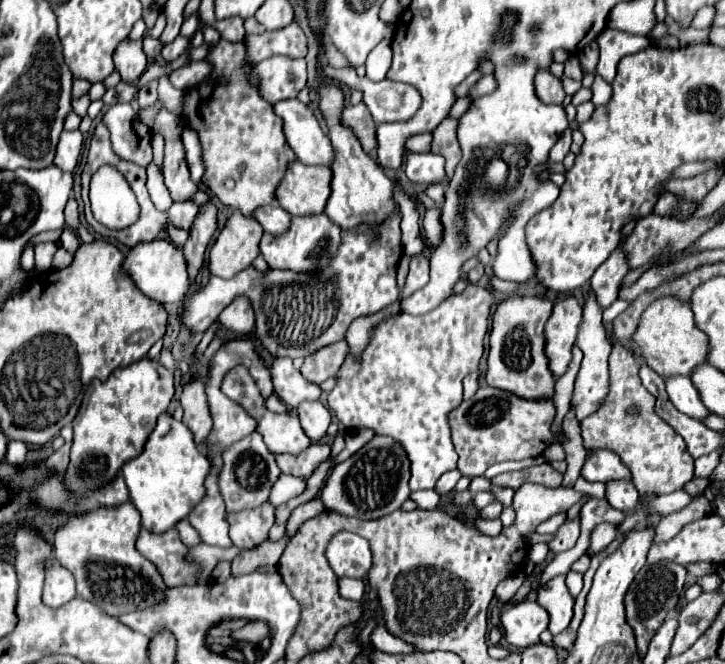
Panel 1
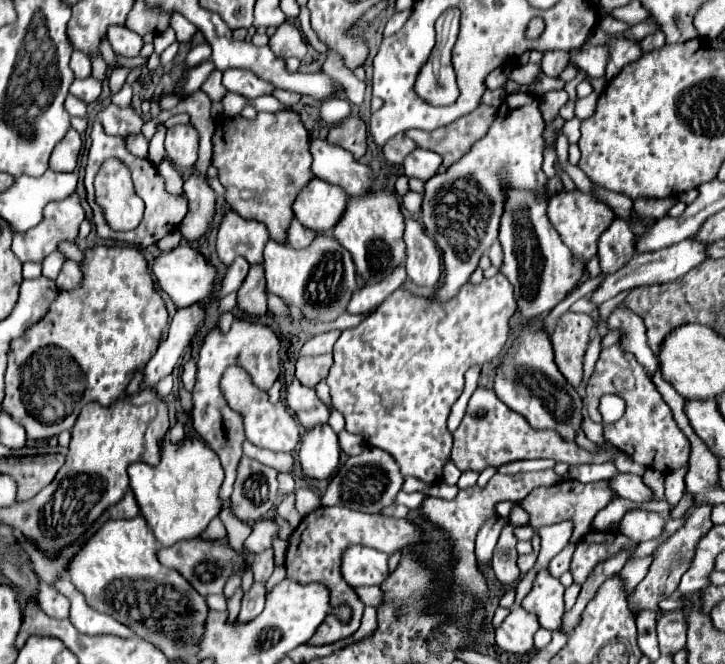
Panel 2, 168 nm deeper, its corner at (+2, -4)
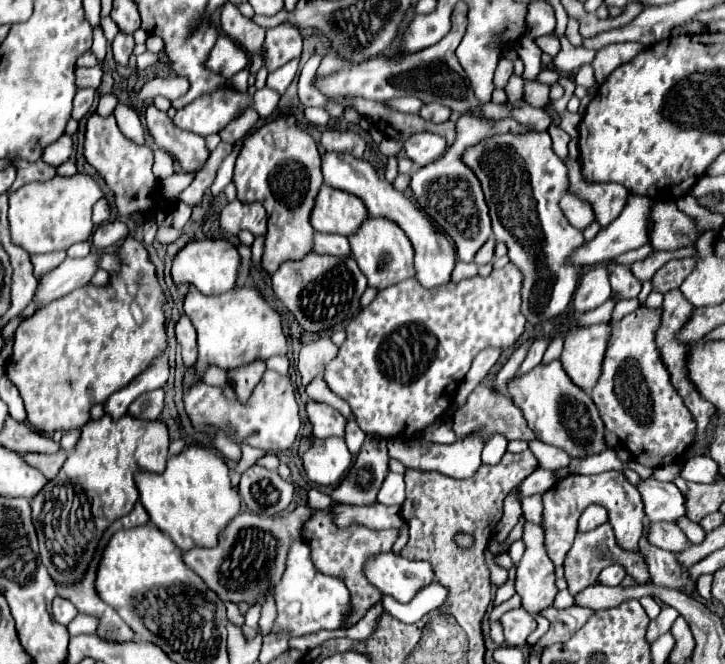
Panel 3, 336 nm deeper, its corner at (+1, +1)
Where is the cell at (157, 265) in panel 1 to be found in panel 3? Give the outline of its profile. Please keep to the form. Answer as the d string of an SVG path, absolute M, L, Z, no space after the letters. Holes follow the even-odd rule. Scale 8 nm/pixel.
M195 240L183 246L171 266L171 278L175 284L195 286L201 294L225 294L233 288L237 280L237 268L239 268L239 252L233 244L225 240Z

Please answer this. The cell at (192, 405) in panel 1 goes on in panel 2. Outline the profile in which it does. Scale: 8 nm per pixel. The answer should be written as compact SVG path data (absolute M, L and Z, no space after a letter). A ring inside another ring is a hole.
M188 359L184 363L184 371L182 371L182 385L186 391L192 391L196 381L196 359Z

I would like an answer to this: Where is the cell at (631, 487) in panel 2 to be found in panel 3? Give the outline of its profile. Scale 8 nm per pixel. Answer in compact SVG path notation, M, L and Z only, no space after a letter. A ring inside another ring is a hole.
M653 476L641 480L637 490L645 504L645 514L651 522L675 522L685 514L685 498L673 482L659 482Z

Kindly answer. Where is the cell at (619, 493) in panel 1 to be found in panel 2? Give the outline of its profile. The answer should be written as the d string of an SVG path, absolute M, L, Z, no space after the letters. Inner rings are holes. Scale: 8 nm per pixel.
M630 511L624 515L620 521L620 533L642 543L642 541L652 541L658 539L664 533L664 517L658 513L650 511Z

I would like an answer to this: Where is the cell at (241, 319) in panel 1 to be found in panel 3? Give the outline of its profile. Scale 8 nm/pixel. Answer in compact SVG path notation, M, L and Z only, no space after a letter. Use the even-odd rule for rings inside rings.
M281 114L245 138L241 154L235 162L233 184L237 188L239 202L259 202L267 210L269 230L265 234L261 260L267 274L273 274L281 262L303 258L303 254L313 250L311 234L315 234L315 230L309 224L309 214L315 194L323 184L321 158L315 140L297 126L295 116Z

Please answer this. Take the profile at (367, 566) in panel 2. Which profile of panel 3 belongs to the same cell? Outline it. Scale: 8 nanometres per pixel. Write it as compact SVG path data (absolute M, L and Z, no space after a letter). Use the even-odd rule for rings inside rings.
M381 552L371 556L363 564L365 578L381 590L401 602L413 598L413 594L433 582L433 572L427 562L411 562L393 552Z

